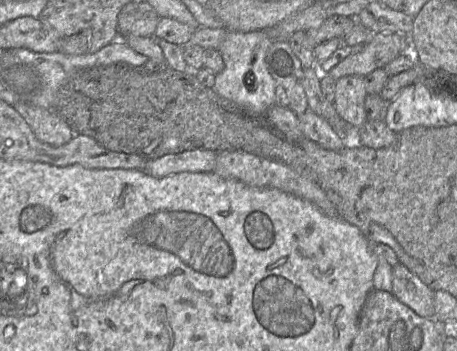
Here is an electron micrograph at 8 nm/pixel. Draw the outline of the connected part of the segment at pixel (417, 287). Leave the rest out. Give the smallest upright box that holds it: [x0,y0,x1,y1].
[391,263,435,318]

